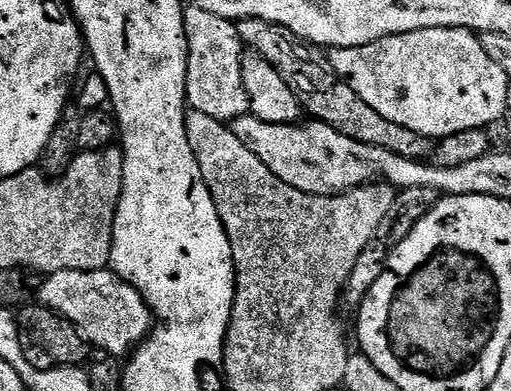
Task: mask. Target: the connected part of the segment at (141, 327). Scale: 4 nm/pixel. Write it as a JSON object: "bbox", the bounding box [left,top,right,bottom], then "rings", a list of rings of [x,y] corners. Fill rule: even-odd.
{"bbox":[36,268,155,359],"rings":[[[112,268],[50,273],[40,282],[36,300],[66,317],[93,349],[102,349],[118,359],[128,358],[149,336],[155,324],[153,312],[141,292],[117,276]]]}

